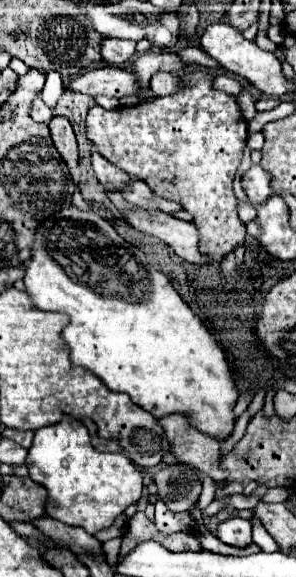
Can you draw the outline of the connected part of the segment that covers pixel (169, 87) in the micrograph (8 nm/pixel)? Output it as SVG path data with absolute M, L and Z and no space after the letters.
M157 72L151 78L151 92L155 96L163 96L163 94L171 94L177 90L177 82L179 76L177 74L169 74L169 72Z

